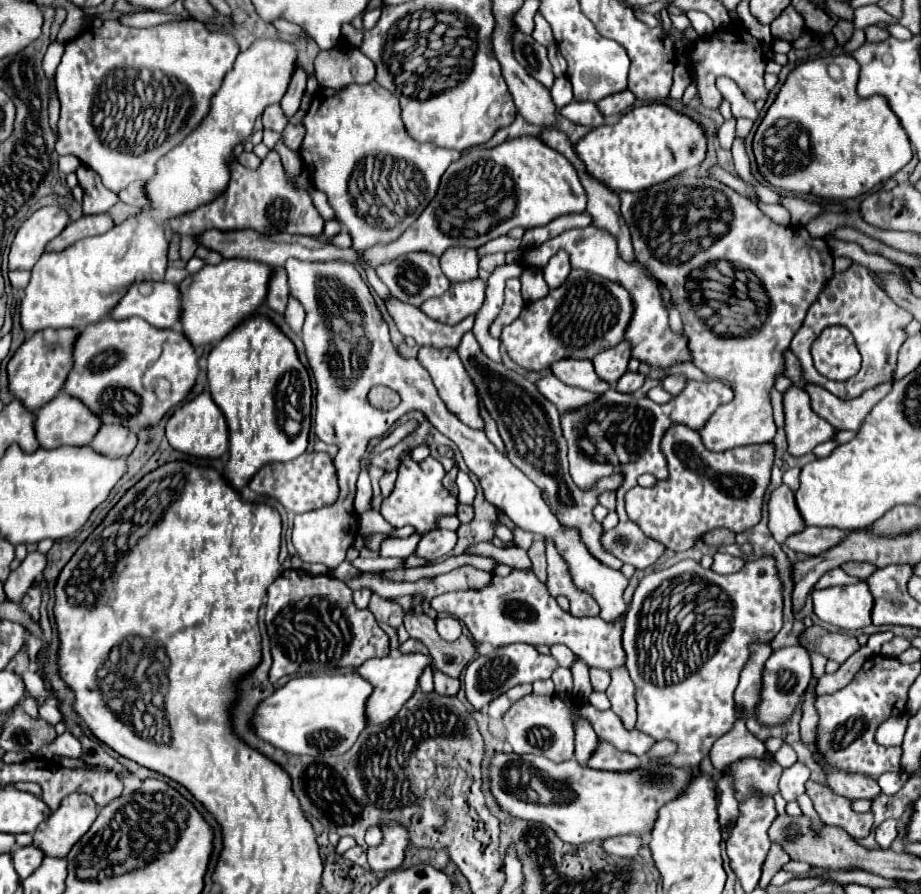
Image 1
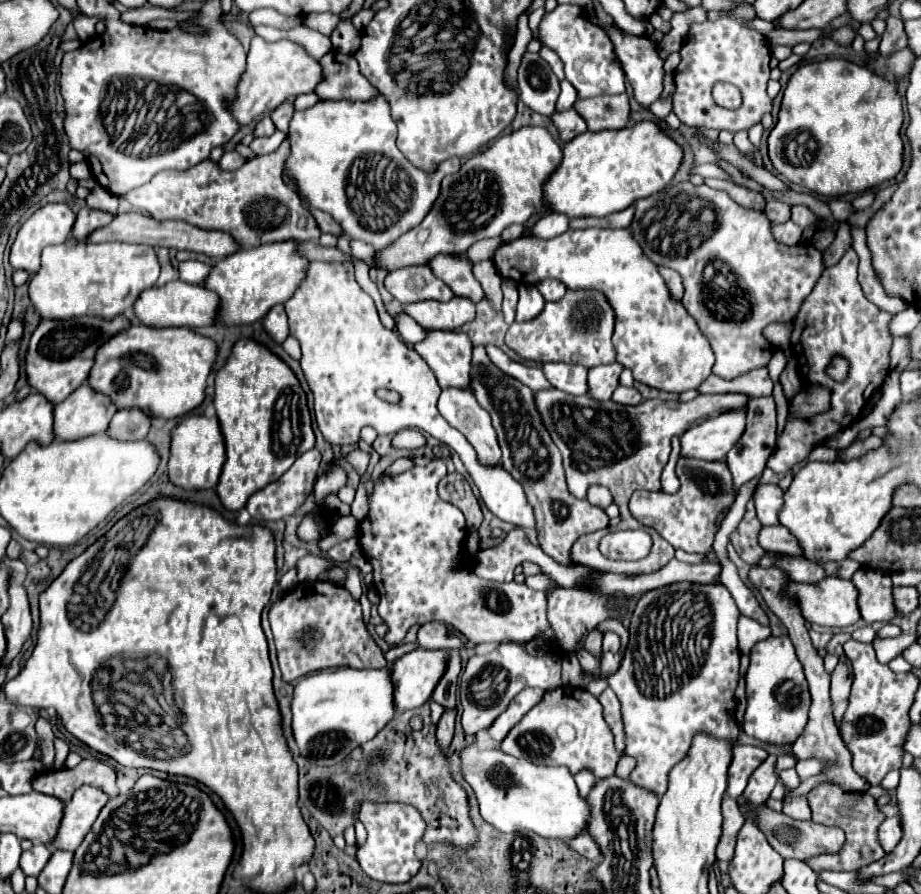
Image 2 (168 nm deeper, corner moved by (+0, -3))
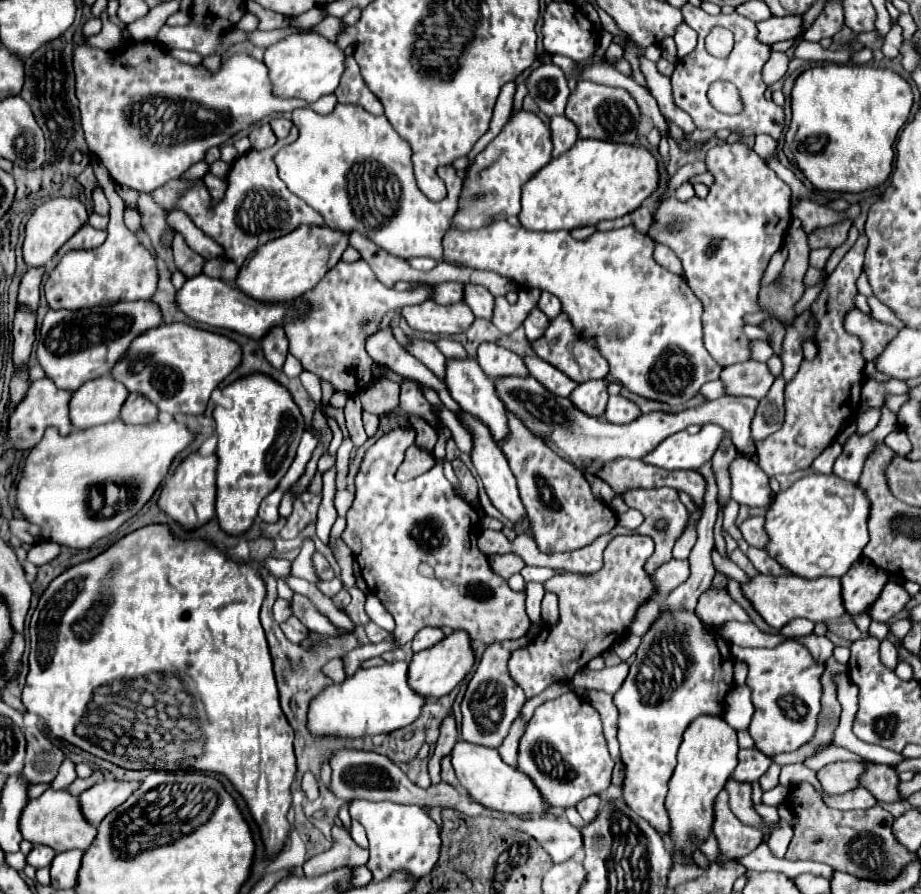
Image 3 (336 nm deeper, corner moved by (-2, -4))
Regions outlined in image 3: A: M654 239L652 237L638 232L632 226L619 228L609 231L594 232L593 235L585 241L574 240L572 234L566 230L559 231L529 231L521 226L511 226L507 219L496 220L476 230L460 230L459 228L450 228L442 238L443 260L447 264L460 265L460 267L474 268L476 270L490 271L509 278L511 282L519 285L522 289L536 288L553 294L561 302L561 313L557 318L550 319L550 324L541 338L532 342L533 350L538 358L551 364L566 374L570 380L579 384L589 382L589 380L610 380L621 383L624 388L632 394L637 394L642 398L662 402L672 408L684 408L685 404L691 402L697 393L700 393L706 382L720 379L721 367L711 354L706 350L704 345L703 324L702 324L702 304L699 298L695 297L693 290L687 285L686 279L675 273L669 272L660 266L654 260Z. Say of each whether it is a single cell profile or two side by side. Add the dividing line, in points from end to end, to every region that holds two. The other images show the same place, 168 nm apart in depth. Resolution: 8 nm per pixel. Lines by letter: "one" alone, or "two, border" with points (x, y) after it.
A: two, border (562, 313), (576, 333), (589, 339), (602, 355), (608, 365), (609, 377)

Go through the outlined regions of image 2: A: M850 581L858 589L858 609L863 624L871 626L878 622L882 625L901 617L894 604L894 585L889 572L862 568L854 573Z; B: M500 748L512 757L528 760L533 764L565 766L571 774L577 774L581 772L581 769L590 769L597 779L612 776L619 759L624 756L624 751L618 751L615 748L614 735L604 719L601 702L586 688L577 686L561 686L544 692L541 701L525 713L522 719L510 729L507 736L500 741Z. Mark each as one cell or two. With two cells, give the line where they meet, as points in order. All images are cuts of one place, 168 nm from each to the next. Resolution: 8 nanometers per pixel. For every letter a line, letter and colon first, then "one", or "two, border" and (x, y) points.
A: one
B: one

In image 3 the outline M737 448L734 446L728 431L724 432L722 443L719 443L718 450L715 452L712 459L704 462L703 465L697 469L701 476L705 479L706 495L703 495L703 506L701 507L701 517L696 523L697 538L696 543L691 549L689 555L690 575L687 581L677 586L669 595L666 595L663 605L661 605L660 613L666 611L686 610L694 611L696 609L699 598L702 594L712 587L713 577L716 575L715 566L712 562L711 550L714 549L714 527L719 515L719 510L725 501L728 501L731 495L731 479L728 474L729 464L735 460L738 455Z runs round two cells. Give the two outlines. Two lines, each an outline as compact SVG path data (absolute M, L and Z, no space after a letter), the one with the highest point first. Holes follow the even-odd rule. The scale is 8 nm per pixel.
M724 432L722 443L719 443L718 450L710 460L718 483L718 500L721 506L728 501L731 495L731 479L728 468L738 454L737 448L730 438L730 433Z
M710 461L704 462L703 465L696 471L699 472L699 474L705 479L706 495L703 495L701 517L699 517L699 521L696 523L696 531L698 534L696 543L691 549L688 559L690 563L690 575L687 581L680 584L680 586L677 586L675 590L665 596L666 599L663 601L663 605L661 605L660 613L676 610L694 611L699 598L702 597L702 594L704 594L709 587L712 587L712 580L716 575L715 566L711 559L711 550L714 549L714 527L716 526L716 520L721 508L718 500L718 483Z

